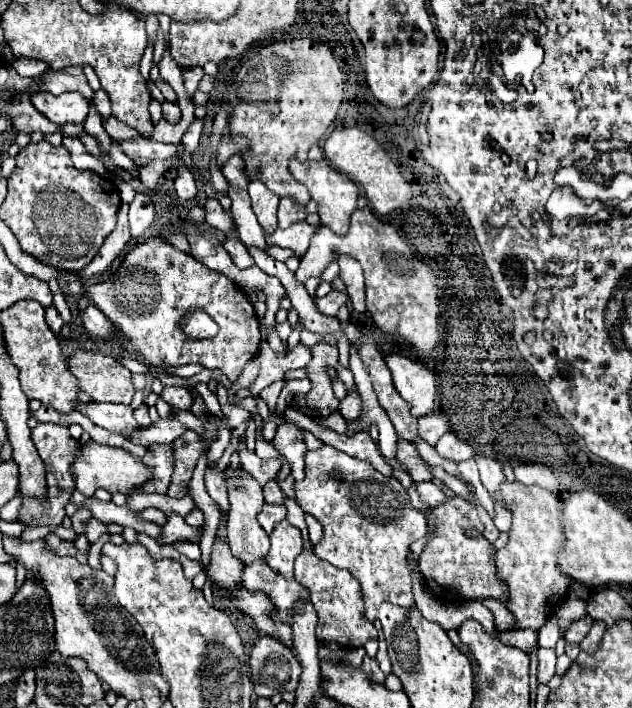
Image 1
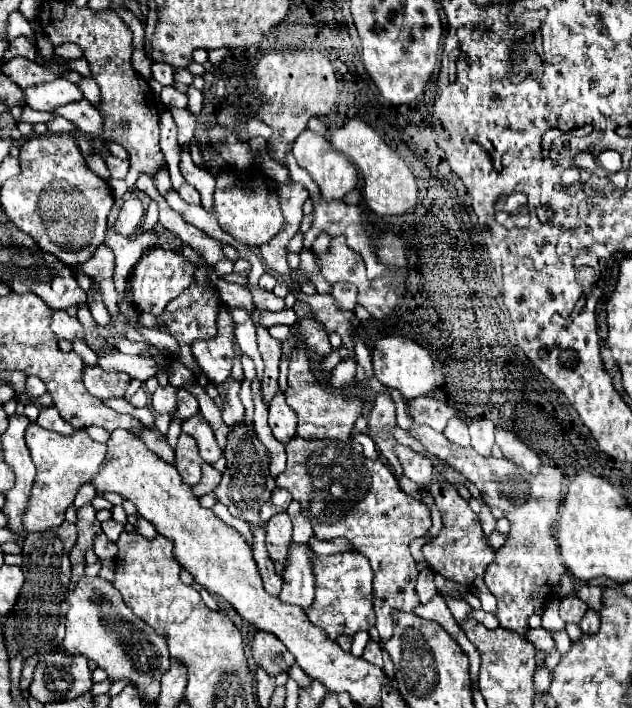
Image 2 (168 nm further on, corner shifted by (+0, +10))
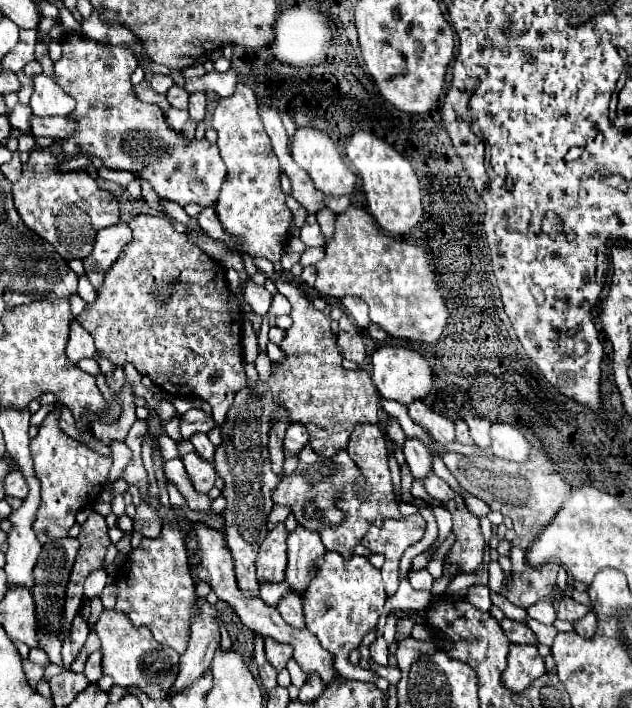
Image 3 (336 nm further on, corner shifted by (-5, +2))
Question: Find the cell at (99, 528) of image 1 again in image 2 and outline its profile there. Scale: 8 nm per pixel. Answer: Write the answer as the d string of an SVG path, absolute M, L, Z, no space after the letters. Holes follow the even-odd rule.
M100 533L96 537L96 543L94 543L94 553L100 557L100 559L114 559L116 553L118 553L118 547L116 543L112 543L104 533Z

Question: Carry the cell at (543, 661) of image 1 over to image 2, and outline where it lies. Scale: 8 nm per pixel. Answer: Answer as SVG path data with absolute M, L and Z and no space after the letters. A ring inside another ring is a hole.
M538 627L538 629L528 629L528 631L526 631L526 639L528 639L530 643L534 643L534 647L540 649L540 651L548 651L548 649L554 647L554 641L552 641L550 633L548 633L546 629L542 629L542 627Z

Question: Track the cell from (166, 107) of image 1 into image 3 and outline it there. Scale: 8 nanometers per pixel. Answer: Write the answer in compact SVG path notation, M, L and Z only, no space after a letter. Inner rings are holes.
M173 85L165 95L167 95L167 101L169 101L175 109L187 109L187 107L189 107L189 93L187 93L183 87Z

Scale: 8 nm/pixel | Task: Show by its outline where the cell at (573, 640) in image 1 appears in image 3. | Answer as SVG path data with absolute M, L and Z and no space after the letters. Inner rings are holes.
M565 595L561 599L561 605L559 605L559 611L557 611L557 617L563 619L563 621L569 621L569 623L575 623L579 619L583 619L585 615L589 613L589 609L581 603L575 603L569 595Z

